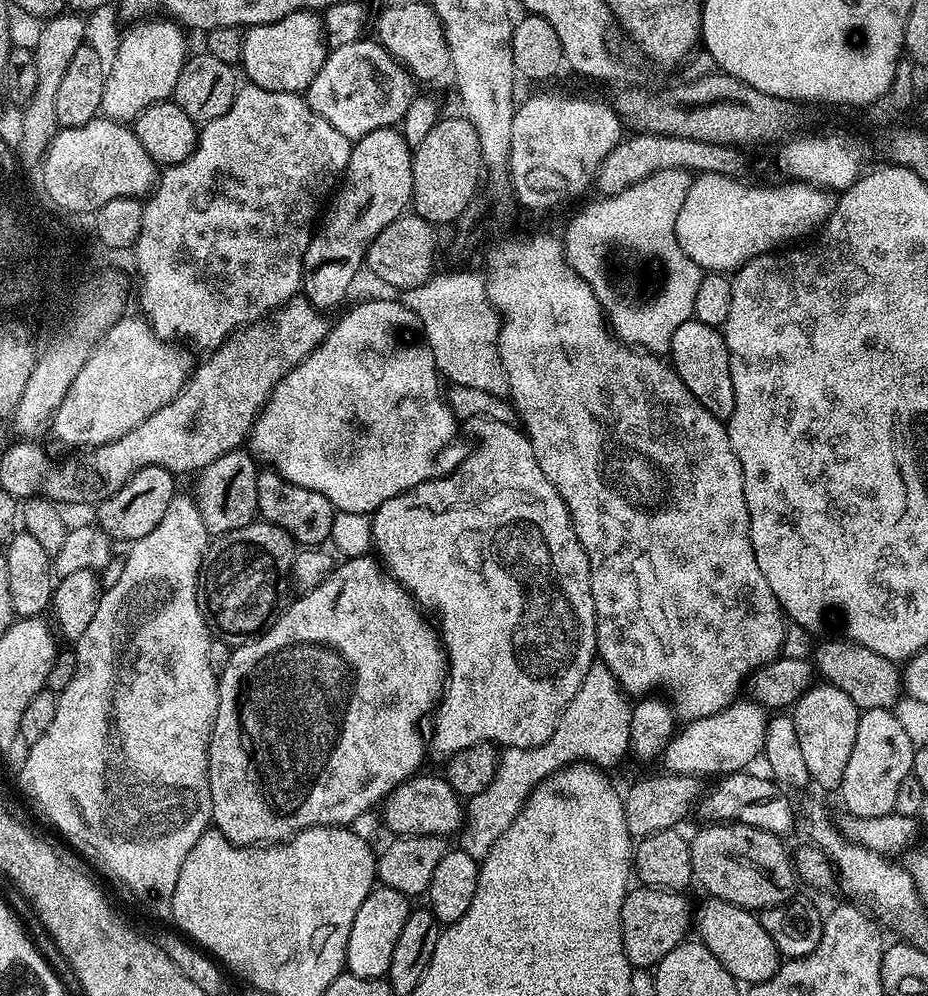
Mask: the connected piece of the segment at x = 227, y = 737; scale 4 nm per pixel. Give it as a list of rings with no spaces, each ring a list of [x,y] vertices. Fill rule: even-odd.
[[[371,555],[353,556],[345,559],[343,562],[337,563],[333,567],[331,574],[323,580],[314,590],[297,595],[296,601],[285,610],[281,611],[257,635],[255,638],[249,639],[239,648],[233,647],[232,657],[226,666],[226,670],[219,673],[218,683],[220,686],[220,697],[218,698],[218,714],[214,722],[214,730],[210,738],[210,746],[208,747],[208,781],[210,782],[210,802],[212,803],[212,824],[215,831],[221,832],[231,844],[242,844],[245,846],[264,846],[269,842],[283,842],[296,835],[303,828],[317,828],[318,826],[352,826],[355,820],[359,818],[363,812],[368,812],[372,807],[379,805],[396,787],[407,780],[409,776],[417,775],[421,771],[420,763],[424,760],[424,744],[426,748],[426,736],[420,733],[420,723],[424,719],[433,715],[434,709],[437,707],[438,701],[441,699],[442,693],[446,687],[446,653],[442,643],[442,637],[432,624],[423,616],[421,609],[418,607],[417,600],[412,596],[408,589],[403,588],[397,580],[392,577],[392,573],[387,571],[379,559],[373,558]]]

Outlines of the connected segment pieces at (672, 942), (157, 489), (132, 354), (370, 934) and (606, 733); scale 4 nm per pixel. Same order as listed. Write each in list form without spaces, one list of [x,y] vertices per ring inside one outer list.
[[[636,886],[629,891],[622,902],[620,929],[626,958],[633,969],[651,969],[659,964],[670,950],[685,943],[688,927],[694,924],[694,908],[688,905],[683,891],[670,892],[666,888]]]
[[[146,466],[138,470],[128,479],[126,486],[118,490],[118,494],[106,498],[99,504],[95,509],[97,520],[95,523],[112,542],[117,542],[116,540],[135,542],[146,538],[146,534],[150,534],[150,530],[154,530],[158,522],[162,522],[162,514],[166,514],[166,506],[170,506],[172,499],[178,495],[176,480],[177,477],[173,473],[158,466]]]
[[[121,318],[107,334],[100,339],[95,350],[86,358],[86,366],[78,370],[78,378],[74,378],[74,386],[66,390],[66,398],[62,398],[62,406],[58,406],[50,428],[64,444],[74,444],[78,450],[87,449],[97,444],[109,444],[122,434],[134,430],[138,422],[146,422],[154,410],[162,410],[166,402],[170,402],[184,389],[185,382],[194,368],[194,359],[187,352],[187,347],[179,348],[179,343],[169,342],[156,335],[147,319],[128,320]]]
[[[383,886],[373,887],[366,902],[358,906],[354,926],[350,926],[350,942],[346,946],[344,959],[347,971],[367,980],[387,977],[390,954],[394,954],[394,942],[398,942],[398,934],[402,934],[402,926],[406,926],[406,918],[410,911],[408,904],[410,904],[409,897],[398,890]]]
[[[594,662],[590,666],[590,670],[586,670],[586,678],[582,678],[582,686],[578,686],[578,694],[574,694],[574,698],[570,698],[566,710],[558,718],[554,734],[550,734],[550,738],[546,738],[546,742],[542,742],[536,748],[504,748],[499,753],[496,773],[490,786],[486,786],[486,790],[482,790],[482,794],[467,797],[466,815],[463,817],[462,827],[458,832],[458,837],[460,836],[459,851],[483,858],[492,849],[497,838],[510,826],[510,822],[514,822],[514,818],[520,813],[521,806],[526,803],[528,795],[536,788],[536,785],[550,774],[557,772],[559,768],[563,768],[565,764],[571,764],[577,760],[587,762],[601,770],[618,767],[623,762],[624,756],[629,755],[628,742],[630,740],[632,708],[627,702],[629,703],[620,686],[610,674],[608,667]]]

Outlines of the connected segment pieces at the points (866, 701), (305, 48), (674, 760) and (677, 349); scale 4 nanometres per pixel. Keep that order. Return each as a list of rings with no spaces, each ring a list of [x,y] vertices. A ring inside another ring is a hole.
[[[837,638],[826,641],[821,648],[819,645],[814,652],[814,667],[827,683],[838,686],[862,710],[895,709],[900,696],[905,695],[901,665],[850,640]]]
[[[315,11],[295,12],[278,22],[253,24],[244,32],[242,72],[262,90],[304,94],[324,64],[326,37],[323,19]]]
[[[751,698],[737,699],[728,708],[722,709],[718,714],[710,714],[701,720],[689,720],[683,725],[684,730],[673,735],[664,751],[663,763],[668,763],[667,771],[678,776],[694,776],[701,778],[707,776],[723,777],[725,774],[745,771],[755,760],[761,759],[766,738],[766,726],[770,716],[766,709]]]
[[[695,318],[687,320],[678,330],[674,330],[670,363],[682,378],[686,390],[698,398],[714,418],[728,421],[734,414],[734,382],[730,374],[730,358],[723,335],[713,325],[703,324]]]

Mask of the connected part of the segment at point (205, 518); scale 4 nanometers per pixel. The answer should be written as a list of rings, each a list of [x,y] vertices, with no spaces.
[[[237,450],[222,454],[205,468],[201,468],[196,480],[194,501],[198,514],[213,537],[223,536],[225,532],[233,532],[242,526],[253,523],[258,516],[258,475],[257,463],[247,451]]]

